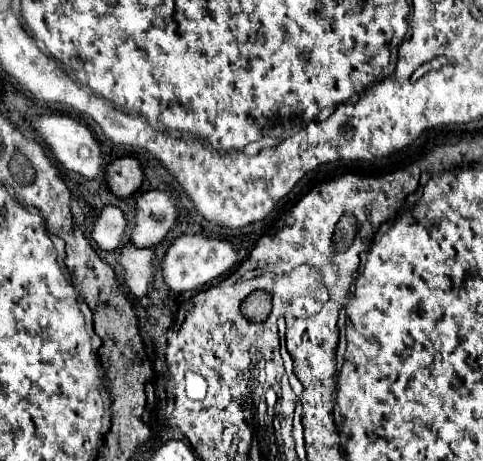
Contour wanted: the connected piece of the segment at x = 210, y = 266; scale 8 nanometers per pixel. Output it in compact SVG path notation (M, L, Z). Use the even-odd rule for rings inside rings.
M182 235L170 245L160 265L162 265L164 283L172 291L184 293L190 289L198 289L206 285L208 281L230 271L236 265L236 249L232 243L222 241L222 239L212 239L212 237L202 237L202 235Z

